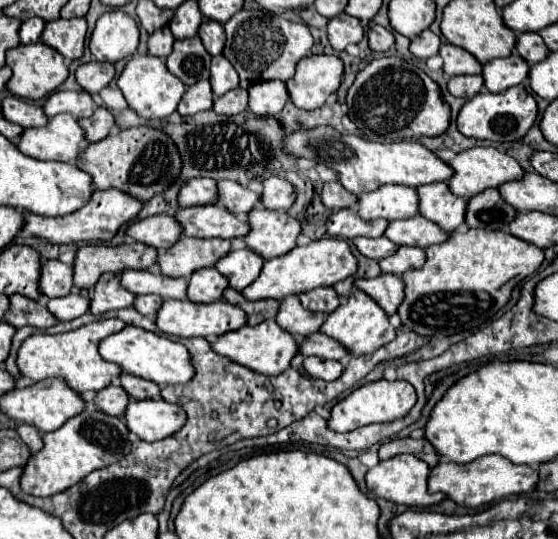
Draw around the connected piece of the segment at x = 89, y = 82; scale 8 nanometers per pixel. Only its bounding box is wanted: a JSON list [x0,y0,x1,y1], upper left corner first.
[75,61,115,93]

